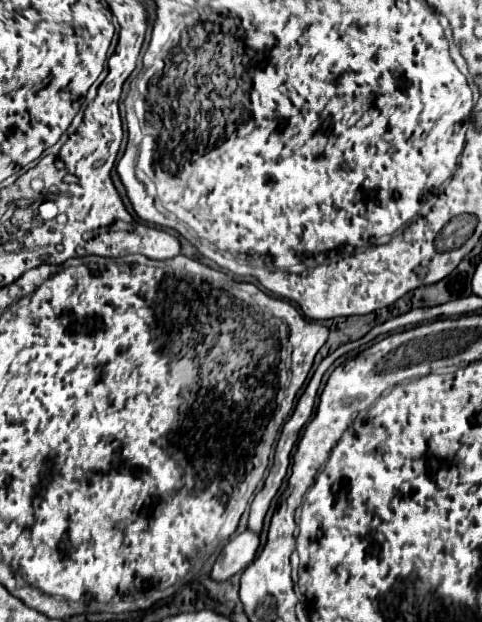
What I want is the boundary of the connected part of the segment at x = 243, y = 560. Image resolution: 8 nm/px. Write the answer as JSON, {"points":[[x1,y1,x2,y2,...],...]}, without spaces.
{"points":[[249,529,237,535,235,539,231,539,217,557,211,571,211,579,221,583,231,579,235,573,243,571,255,559,257,547,259,547,259,537,253,535]]}

